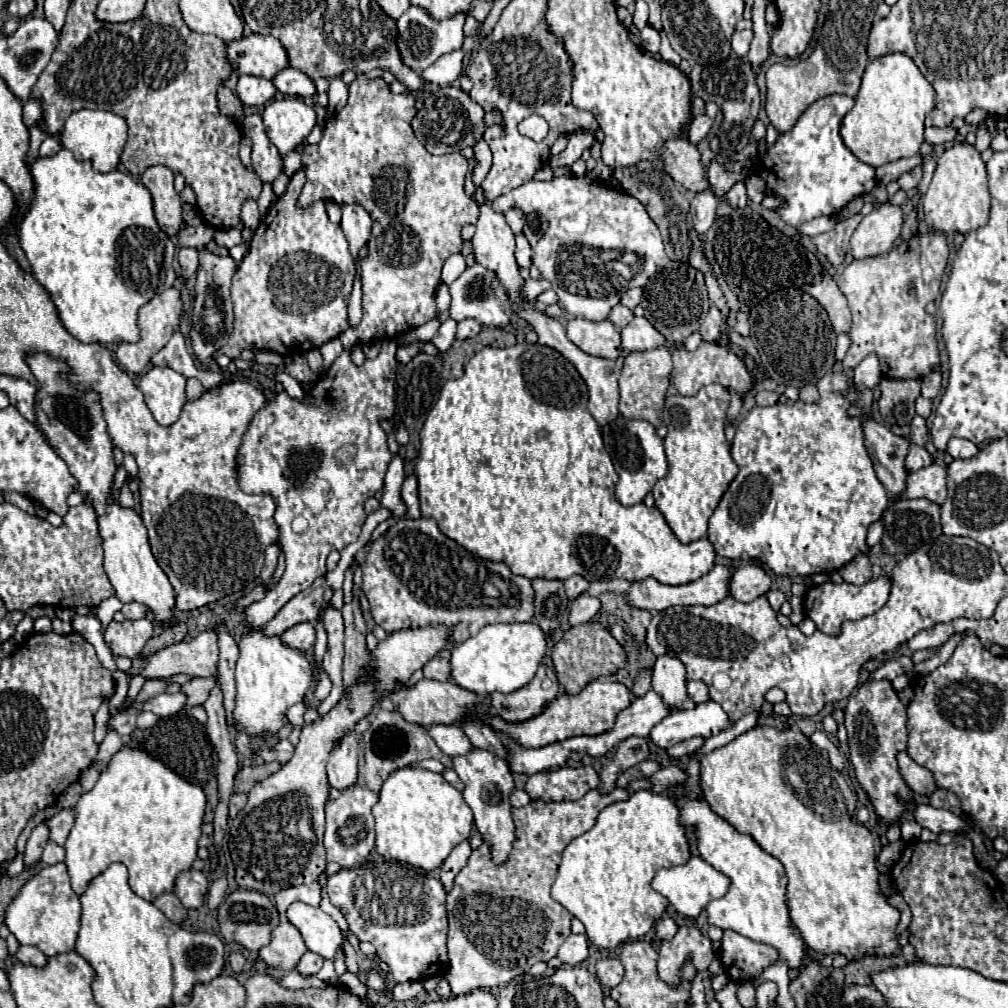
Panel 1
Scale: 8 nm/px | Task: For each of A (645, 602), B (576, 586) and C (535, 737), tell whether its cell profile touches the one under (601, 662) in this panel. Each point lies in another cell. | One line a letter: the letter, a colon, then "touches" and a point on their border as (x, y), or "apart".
A: apart
B: apart
C: touches (586, 685)

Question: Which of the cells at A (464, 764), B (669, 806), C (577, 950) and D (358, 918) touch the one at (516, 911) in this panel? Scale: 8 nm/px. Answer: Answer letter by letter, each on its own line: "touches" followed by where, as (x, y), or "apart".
A: touches (512, 842)
B: touches (566, 846)
C: touches (562, 944)
D: touches (447, 953)

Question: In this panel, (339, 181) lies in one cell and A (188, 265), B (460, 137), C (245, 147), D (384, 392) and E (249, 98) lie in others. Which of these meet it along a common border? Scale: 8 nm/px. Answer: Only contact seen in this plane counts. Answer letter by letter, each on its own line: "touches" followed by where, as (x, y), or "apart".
A: apart
B: touches (423, 144)
C: apart
D: touches (389, 338)
E: apart

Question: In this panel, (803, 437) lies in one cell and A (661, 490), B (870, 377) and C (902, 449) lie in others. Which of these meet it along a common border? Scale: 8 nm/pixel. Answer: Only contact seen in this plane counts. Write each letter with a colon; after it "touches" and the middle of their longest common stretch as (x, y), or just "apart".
A: touches (726, 487)
B: touches (855, 386)
C: touches (872, 459)

